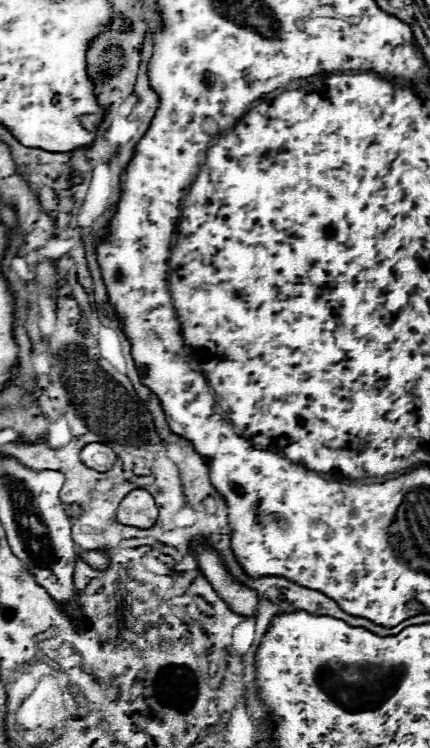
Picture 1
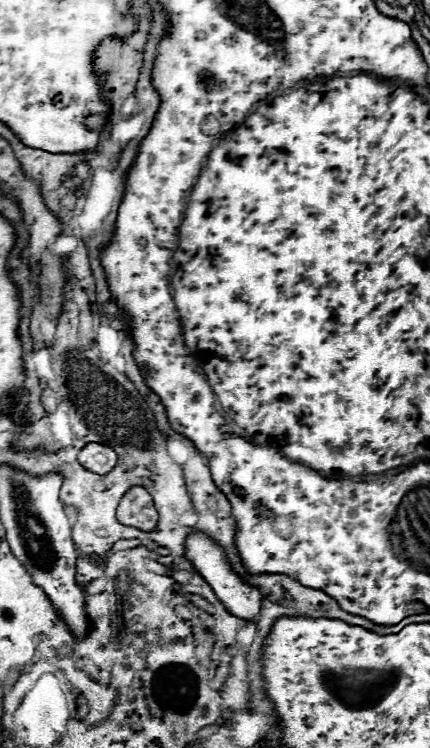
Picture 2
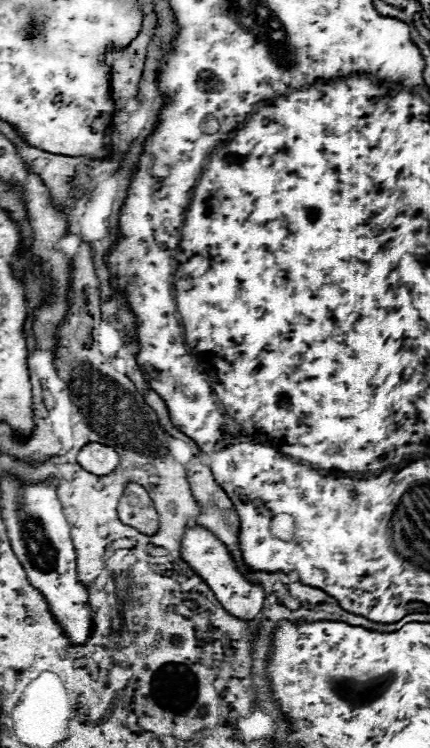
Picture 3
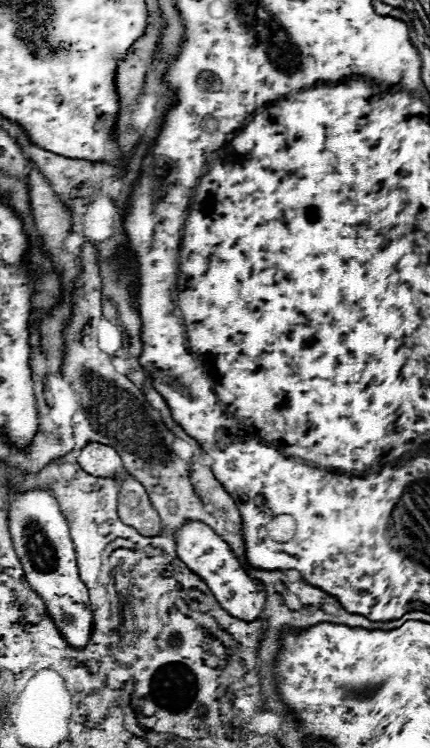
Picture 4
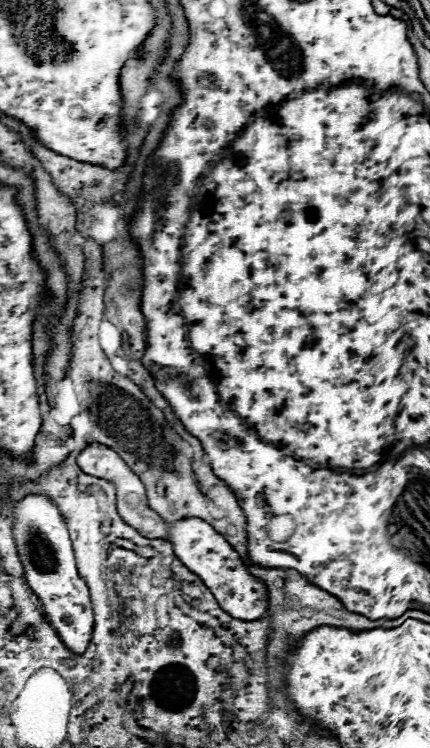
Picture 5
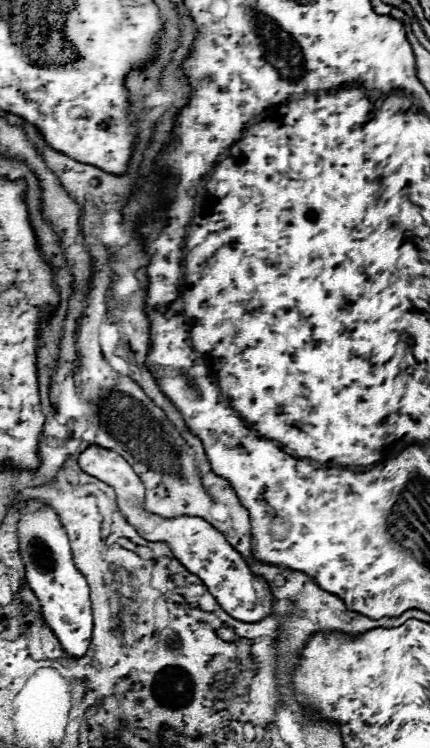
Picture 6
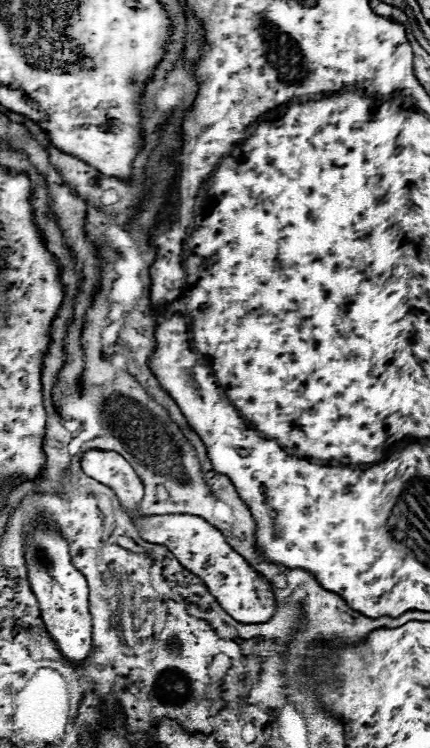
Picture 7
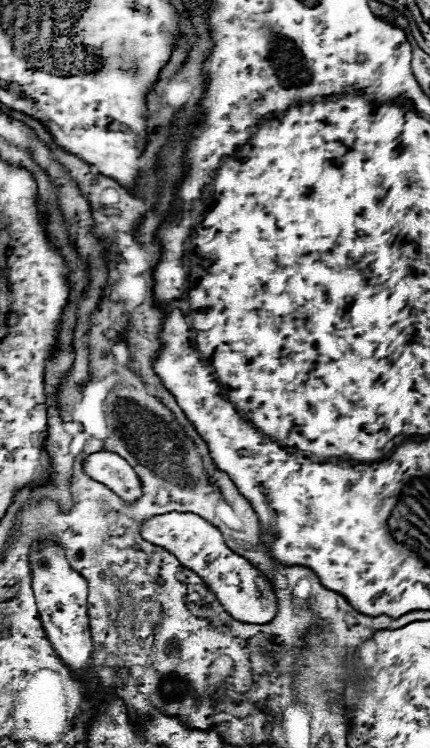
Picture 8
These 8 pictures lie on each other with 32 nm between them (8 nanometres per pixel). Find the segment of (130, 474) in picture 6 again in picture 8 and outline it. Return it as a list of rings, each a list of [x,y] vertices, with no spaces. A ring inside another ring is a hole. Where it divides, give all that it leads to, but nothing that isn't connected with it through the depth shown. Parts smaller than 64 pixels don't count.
[[[92,452],[84,460],[84,472],[90,478],[102,478],[102,482],[114,490],[126,504],[132,504],[142,496],[142,484],[136,472],[116,452]],[[174,512],[166,516],[148,518],[140,526],[140,534],[144,540],[152,544],[164,546],[180,560],[182,566],[196,572],[232,618],[250,620],[250,622],[262,622],[262,620],[270,622],[276,616],[278,602],[270,580],[264,574],[260,574],[246,558],[232,552],[226,546],[220,530],[214,528],[204,518],[200,518],[198,514]],[[260,576],[262,576],[262,582],[260,582]]]

